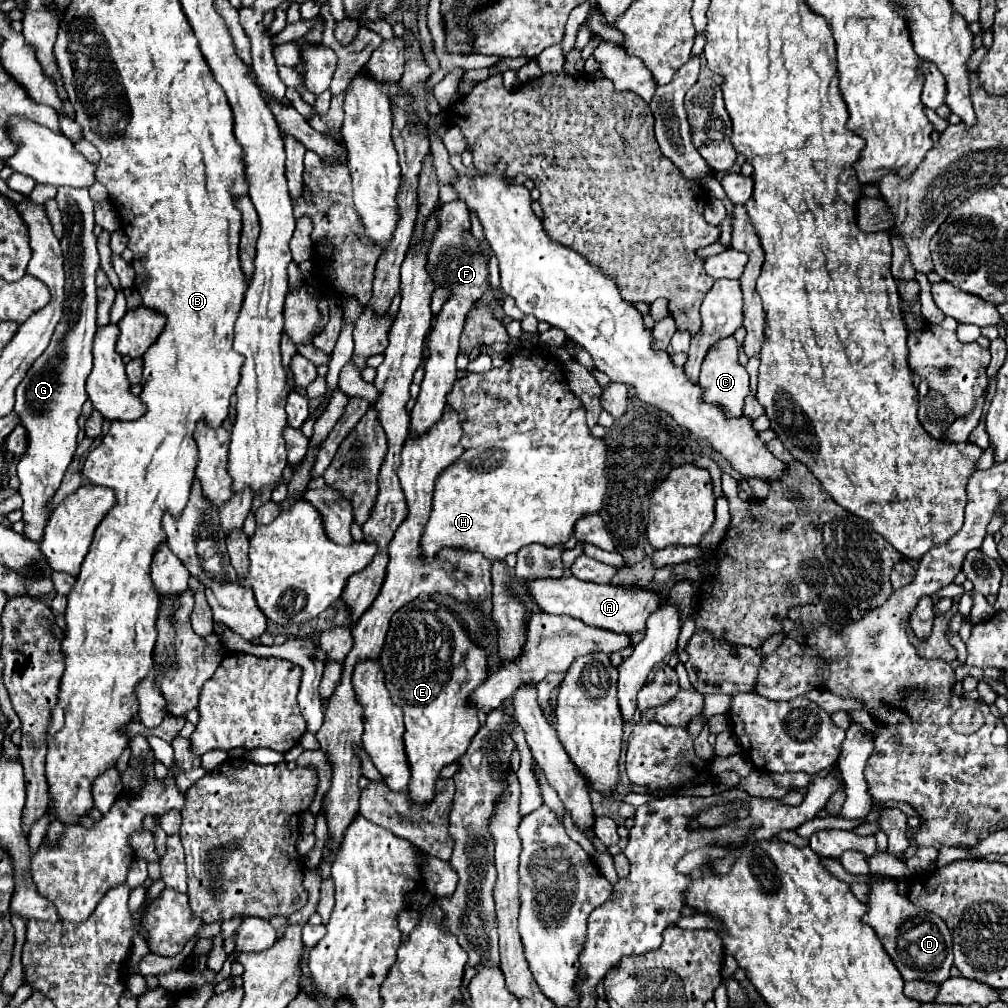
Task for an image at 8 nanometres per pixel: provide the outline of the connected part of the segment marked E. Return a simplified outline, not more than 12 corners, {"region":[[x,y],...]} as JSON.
{"region":[[449,608],[393,614],[379,662],[403,709],[409,796],[479,730],[487,654]]}

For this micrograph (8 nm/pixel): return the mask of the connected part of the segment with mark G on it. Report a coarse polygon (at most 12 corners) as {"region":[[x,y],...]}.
{"region":[[59,188],[65,306],[15,390],[25,536],[77,448],[93,366],[93,200]]}

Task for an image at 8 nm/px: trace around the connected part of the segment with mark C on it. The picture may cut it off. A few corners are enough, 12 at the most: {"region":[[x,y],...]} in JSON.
{"region":[[733,336],[703,360],[705,402],[741,416],[749,374]]}

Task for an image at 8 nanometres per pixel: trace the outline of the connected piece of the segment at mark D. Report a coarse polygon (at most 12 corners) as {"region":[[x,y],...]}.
{"region":[[869,878],[875,930],[905,980],[945,982],[953,942],[937,914]]}

